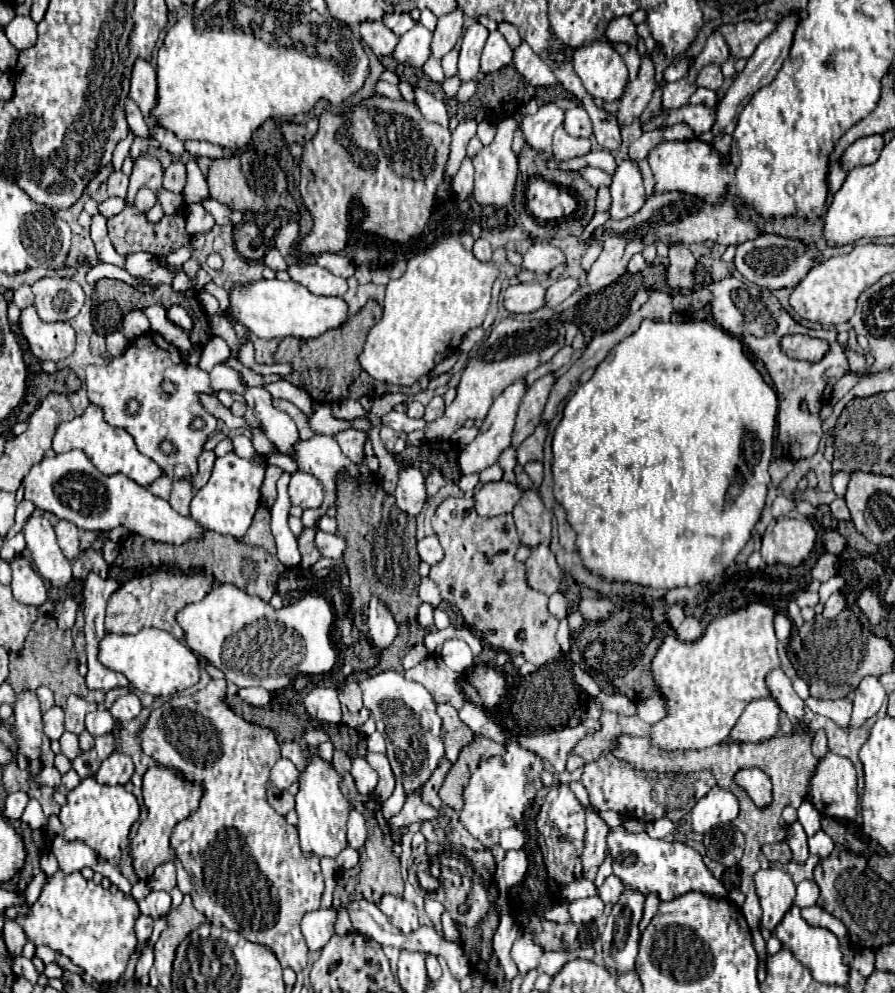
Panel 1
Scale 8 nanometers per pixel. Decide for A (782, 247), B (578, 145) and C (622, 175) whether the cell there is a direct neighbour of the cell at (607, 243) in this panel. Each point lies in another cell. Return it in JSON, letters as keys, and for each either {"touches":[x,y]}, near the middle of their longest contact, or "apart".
{"A":{"touches":[748,240]},"B":"apart","C":{"touches":[632,214]}}

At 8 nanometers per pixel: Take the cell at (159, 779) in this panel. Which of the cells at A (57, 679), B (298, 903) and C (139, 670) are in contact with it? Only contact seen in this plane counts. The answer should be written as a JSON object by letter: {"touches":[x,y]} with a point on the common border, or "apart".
{"A":"apart","B":{"touches":[192,812]},"C":"apart"}

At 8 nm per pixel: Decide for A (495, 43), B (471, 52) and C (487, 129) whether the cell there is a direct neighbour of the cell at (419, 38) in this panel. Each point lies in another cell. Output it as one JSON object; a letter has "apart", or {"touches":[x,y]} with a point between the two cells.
{"A":"apart","B":"apart","C":"apart"}

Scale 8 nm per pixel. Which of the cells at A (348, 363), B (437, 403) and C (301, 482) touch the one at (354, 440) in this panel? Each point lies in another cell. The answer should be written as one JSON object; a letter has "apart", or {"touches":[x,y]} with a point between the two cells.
{"A":"apart","B":"apart","C":"apart"}

